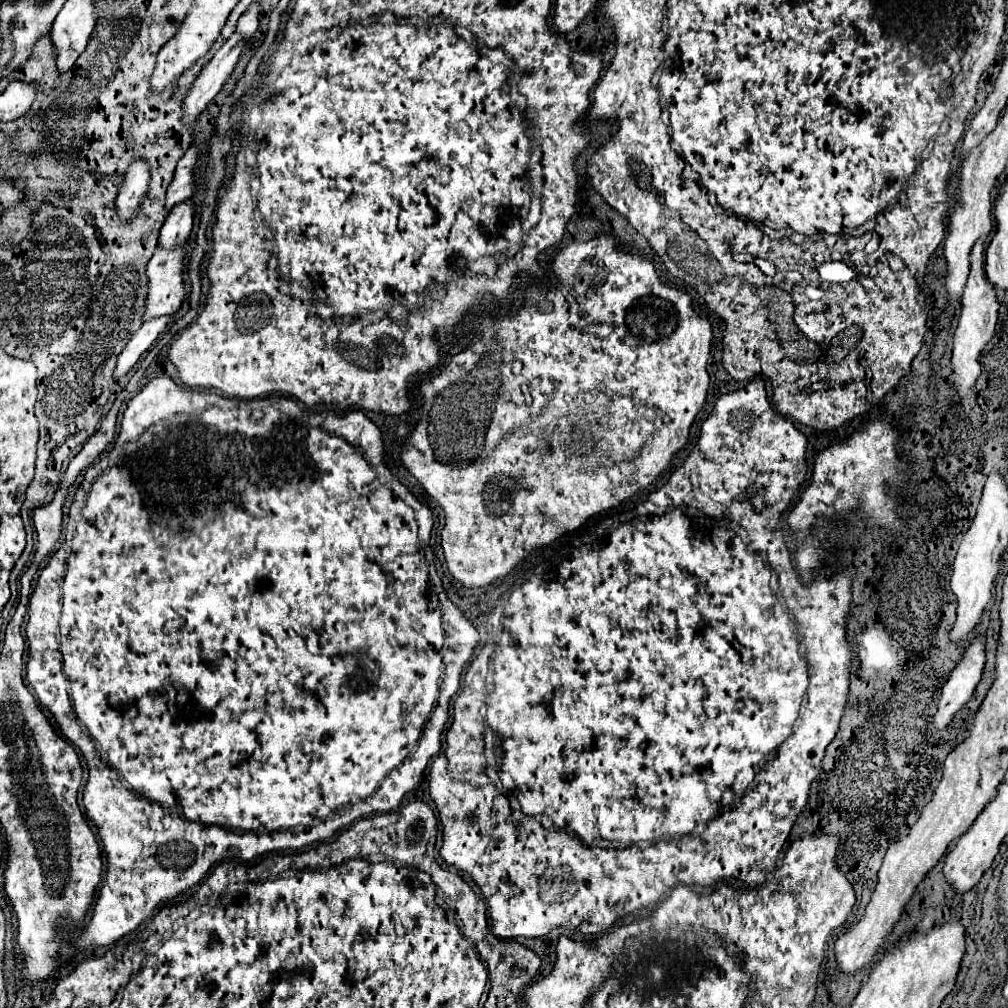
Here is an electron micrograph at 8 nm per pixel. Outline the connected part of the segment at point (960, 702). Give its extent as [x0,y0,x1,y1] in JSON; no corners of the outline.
[933,637,985,729]

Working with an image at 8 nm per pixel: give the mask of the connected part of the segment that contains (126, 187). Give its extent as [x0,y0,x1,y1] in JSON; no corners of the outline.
[115,161,149,221]

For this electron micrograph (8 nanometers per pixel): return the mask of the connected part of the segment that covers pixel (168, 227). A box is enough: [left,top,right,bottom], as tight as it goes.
[157,201,193,249]

